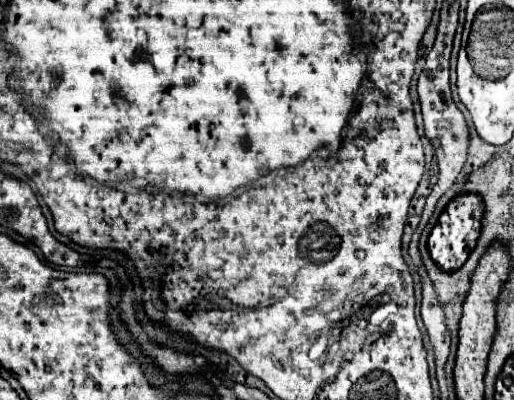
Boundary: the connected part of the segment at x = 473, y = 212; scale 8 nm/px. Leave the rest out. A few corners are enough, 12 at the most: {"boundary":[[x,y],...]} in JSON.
{"boundary":[[461,193],[439,215],[429,253],[455,271],[481,233],[485,203]]}

